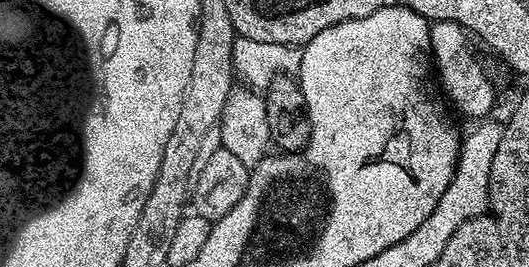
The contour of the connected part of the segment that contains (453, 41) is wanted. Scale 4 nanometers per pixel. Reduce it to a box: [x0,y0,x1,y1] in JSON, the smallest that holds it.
[431,21,495,119]

